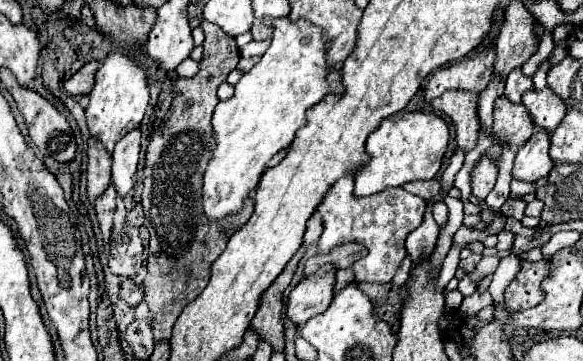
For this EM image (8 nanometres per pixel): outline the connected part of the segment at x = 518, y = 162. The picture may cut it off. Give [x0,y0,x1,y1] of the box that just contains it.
[513,130,553,182]

